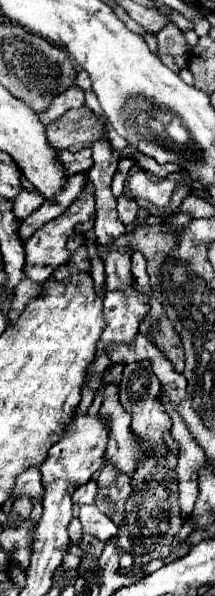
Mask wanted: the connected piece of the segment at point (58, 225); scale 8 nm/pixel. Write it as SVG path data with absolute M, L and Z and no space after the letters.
M87 179L77 201L73 201L73 205L61 217L49 221L41 229L37 229L37 233L33 233L33 237L25 243L25 251L27 251L25 269L23 269L25 275L35 283L45 283L57 267L65 265L73 257L73 251L67 247L69 237L75 235L75 225L79 225L81 221L89 221L89 217L95 217L95 199L93 199L93 183Z

